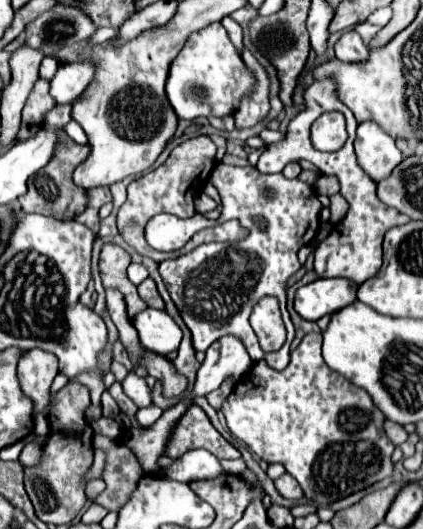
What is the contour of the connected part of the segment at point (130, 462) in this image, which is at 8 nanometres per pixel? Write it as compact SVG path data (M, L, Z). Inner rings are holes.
M95 434L93 442L95 448L105 454L103 480L107 484L107 488L95 498L95 504L107 508L109 512L117 512L129 500L137 480L143 476L141 466L137 466L135 456L123 442L101 434Z

